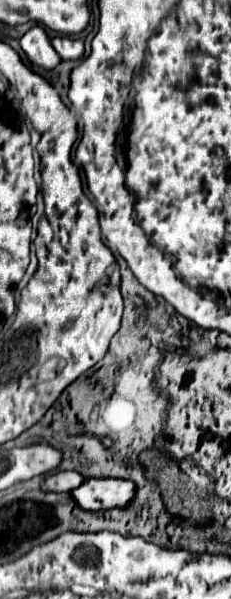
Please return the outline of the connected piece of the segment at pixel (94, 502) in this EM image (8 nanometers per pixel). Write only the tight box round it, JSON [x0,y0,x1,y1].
[71,478,135,510]

